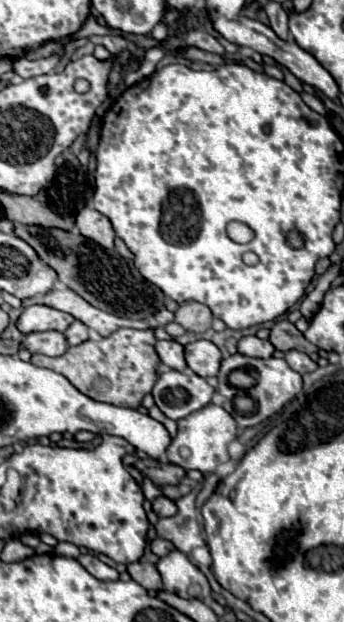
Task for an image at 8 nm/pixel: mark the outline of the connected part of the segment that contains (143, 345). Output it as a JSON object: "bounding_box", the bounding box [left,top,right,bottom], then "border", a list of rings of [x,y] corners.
{"bounding_box":[30,329,158,407],"border":[[[118,329],[110,337],[100,341],[84,341],[76,347],[68,347],[66,355],[60,357],[46,357],[46,355],[32,355],[30,363],[46,365],[56,373],[70,379],[70,383],[90,395],[90,399],[98,399],[100,403],[112,403],[120,407],[138,407],[142,397],[150,393],[156,381],[156,367],[158,355],[154,351],[156,337],[152,331],[138,331],[138,329]]]}

